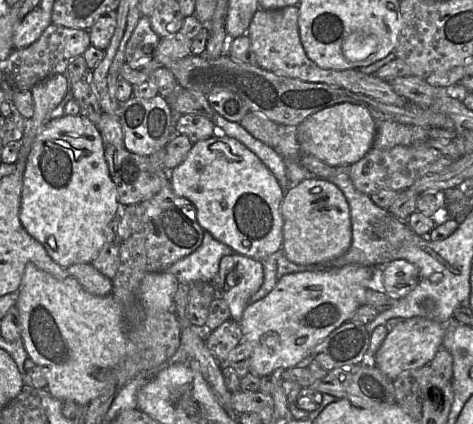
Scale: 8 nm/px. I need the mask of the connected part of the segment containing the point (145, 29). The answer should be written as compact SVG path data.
M142 16L125 47L125 62L137 63L153 59L160 37L153 31L150 17Z

